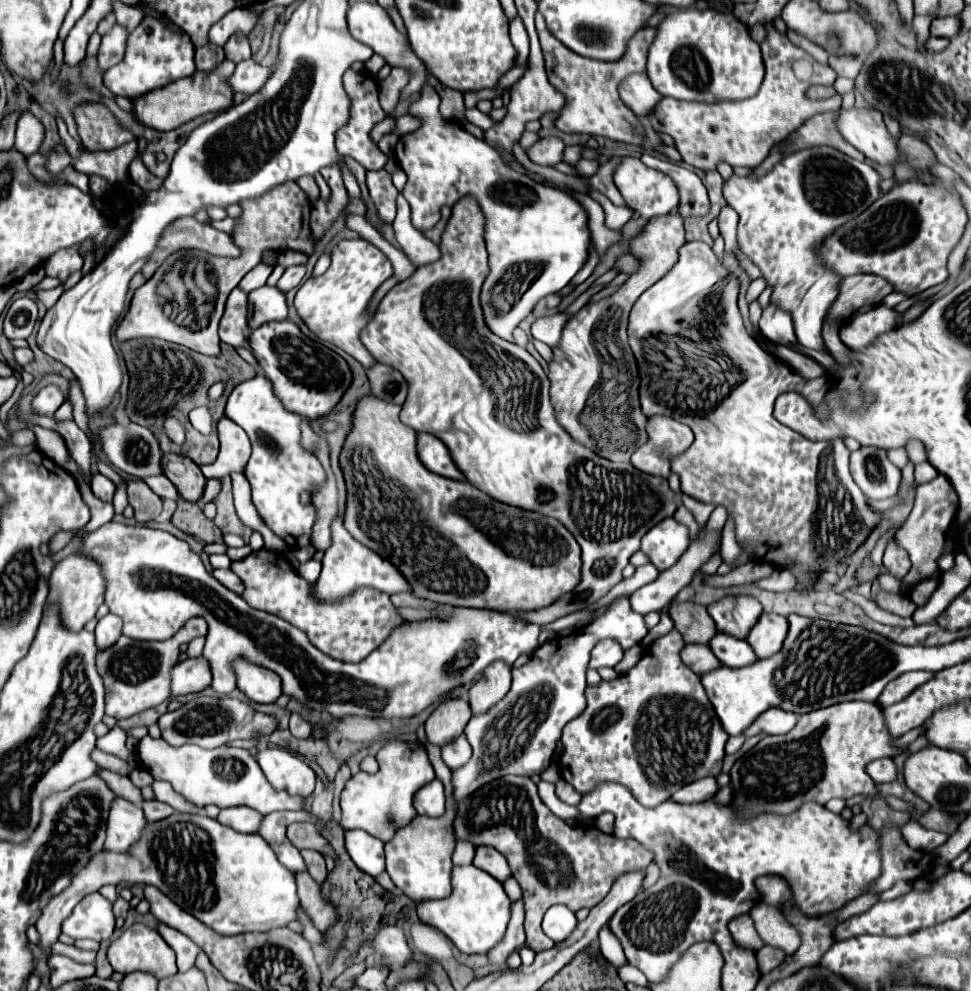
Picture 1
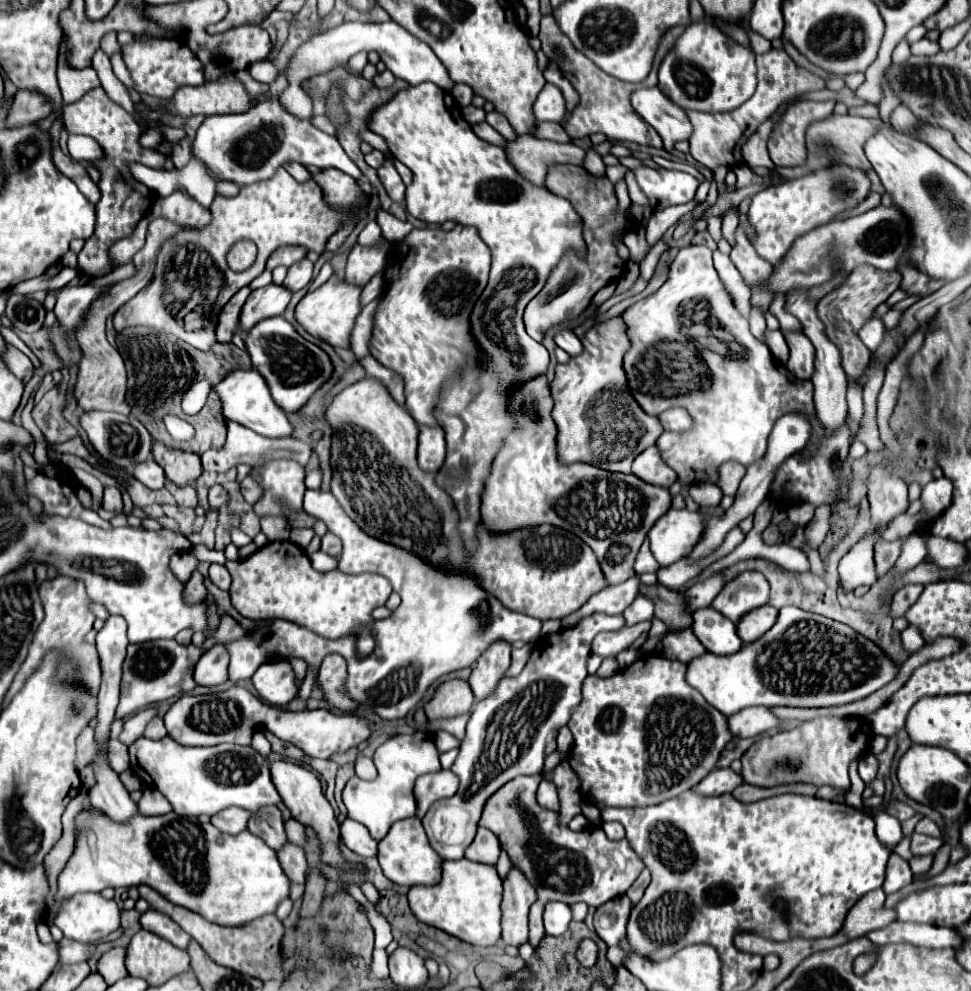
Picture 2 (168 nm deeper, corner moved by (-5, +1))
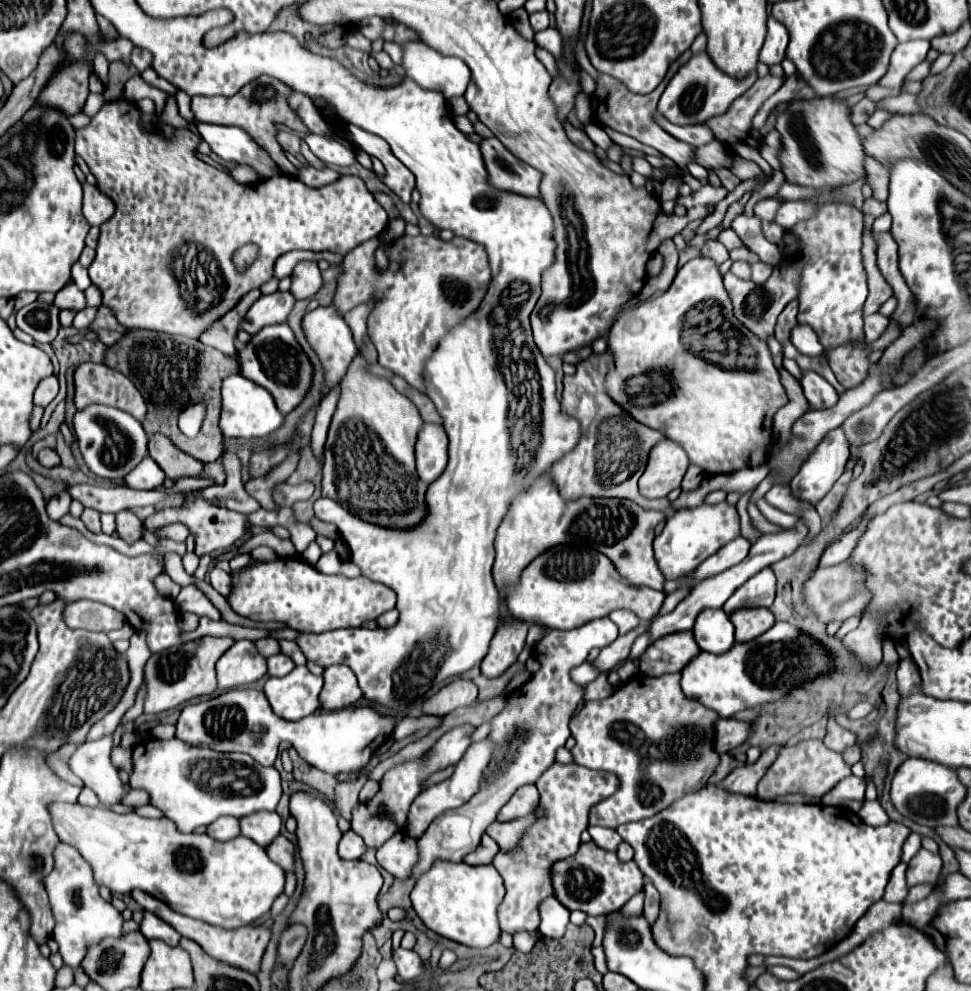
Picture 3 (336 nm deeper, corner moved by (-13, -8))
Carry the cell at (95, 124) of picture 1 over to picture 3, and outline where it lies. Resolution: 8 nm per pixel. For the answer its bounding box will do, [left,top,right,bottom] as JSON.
[75,100,389,338]

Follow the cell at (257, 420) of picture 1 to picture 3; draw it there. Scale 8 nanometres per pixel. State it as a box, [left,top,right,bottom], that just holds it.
[219,374,283,438]

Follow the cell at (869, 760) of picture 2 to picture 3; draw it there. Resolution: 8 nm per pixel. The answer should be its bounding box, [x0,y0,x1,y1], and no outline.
[821,776,865,806]

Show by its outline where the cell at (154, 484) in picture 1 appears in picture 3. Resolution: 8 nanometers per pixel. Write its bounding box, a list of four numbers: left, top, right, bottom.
[125,458,165,490]

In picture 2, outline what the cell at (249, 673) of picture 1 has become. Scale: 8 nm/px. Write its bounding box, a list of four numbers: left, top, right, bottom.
[251,661,297,705]

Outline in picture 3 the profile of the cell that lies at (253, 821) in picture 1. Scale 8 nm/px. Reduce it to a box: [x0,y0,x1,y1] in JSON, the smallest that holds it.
[207,816,239,840]

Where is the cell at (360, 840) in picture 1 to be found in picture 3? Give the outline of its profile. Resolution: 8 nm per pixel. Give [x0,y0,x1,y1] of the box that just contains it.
[339,830,365,860]

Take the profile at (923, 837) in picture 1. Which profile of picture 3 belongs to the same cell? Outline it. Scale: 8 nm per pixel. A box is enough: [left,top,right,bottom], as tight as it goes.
[907,850,943,888]

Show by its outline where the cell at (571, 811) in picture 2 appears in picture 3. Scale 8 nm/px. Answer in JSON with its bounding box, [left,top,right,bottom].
[491,764,619,934]

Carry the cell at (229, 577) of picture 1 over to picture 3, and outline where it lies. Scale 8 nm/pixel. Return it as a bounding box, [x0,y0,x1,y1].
[209,568,231,596]

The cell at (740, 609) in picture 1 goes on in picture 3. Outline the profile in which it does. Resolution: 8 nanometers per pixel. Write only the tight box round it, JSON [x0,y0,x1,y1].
[723,568,775,614]

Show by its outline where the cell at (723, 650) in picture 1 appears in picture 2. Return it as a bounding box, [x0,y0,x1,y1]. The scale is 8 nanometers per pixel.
[691,609,743,655]

